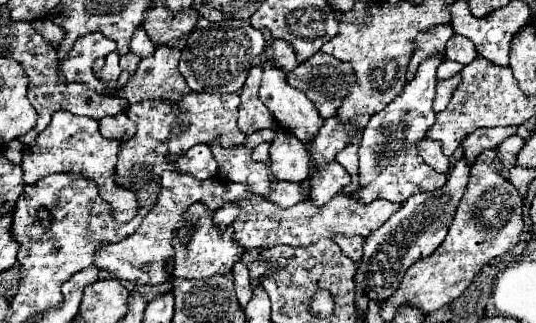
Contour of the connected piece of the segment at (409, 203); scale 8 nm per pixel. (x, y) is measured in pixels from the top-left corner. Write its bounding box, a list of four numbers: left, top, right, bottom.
[355,159,469,299]

